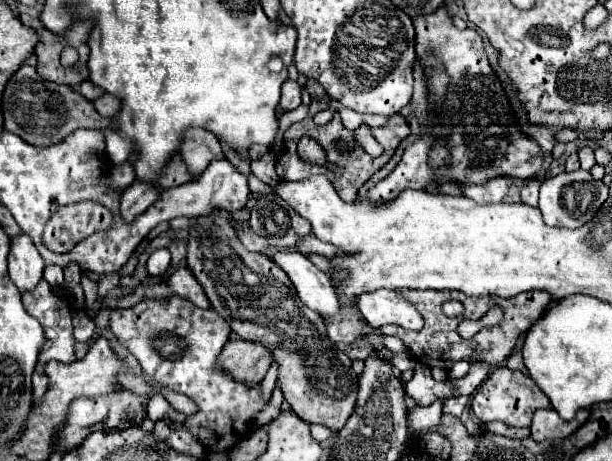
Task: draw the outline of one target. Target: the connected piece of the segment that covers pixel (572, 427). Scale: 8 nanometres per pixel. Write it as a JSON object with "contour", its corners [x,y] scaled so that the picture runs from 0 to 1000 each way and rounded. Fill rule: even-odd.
{"contour":[[[904,885],[877,889],[874,902],[871,902],[871,920],[868,920],[868,950],[877,954],[877,959],[887,959],[887,954],[933,946],[959,907],[962,907],[962,889],[959,885],[943,889],[940,907],[930,911],[930,915],[917,911],[913,898]]]}

